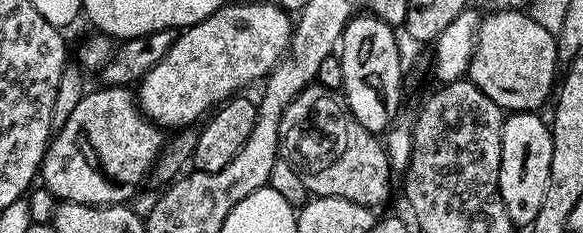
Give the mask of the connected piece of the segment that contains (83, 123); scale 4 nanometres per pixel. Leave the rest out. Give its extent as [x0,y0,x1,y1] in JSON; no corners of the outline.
[40,85,163,205]

